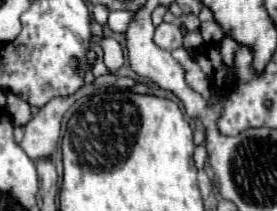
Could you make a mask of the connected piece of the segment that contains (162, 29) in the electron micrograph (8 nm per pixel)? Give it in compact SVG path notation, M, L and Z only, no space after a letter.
M162 22L162 24L156 28L154 42L156 42L160 48L164 48L164 50L180 48L180 46L182 46L182 30L180 30L180 26Z

